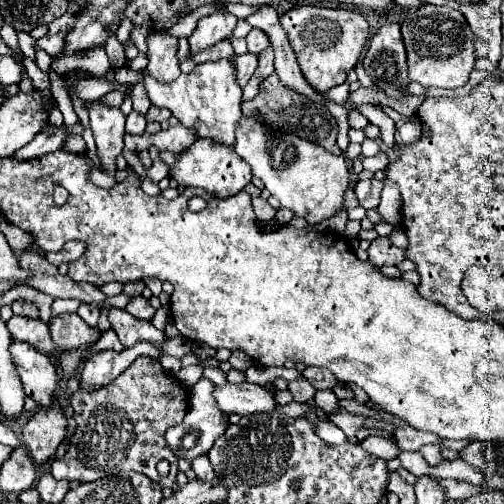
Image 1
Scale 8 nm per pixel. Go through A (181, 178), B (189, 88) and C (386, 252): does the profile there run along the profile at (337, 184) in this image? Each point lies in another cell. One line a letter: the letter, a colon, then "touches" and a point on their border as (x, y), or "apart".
A: touches (244, 161)
B: touches (236, 132)
C: apart

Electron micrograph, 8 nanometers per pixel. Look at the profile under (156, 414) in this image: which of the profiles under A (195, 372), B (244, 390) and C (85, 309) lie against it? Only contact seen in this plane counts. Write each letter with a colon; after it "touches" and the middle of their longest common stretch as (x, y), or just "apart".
A: touches (182, 383)
B: apart
C: apart

